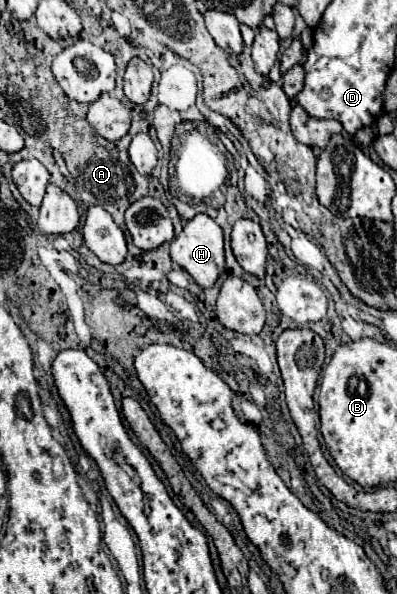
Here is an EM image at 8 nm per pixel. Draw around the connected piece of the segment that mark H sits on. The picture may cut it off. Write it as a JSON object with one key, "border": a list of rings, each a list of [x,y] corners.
{"border":[[[199,213],[191,221],[187,221],[183,225],[183,231],[177,235],[175,243],[171,241],[171,259],[177,265],[181,265],[197,281],[199,287],[203,287],[203,289],[213,287],[213,283],[217,281],[217,277],[223,273],[223,267],[225,267],[223,231],[215,223],[215,219],[211,219],[205,213]]]}

